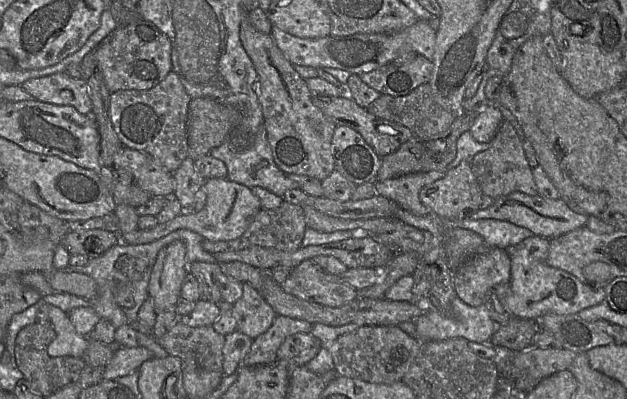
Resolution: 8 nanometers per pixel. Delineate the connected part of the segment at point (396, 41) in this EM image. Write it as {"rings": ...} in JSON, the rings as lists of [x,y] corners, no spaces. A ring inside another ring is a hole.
{"rings":[[[418,20],[413,25],[393,33],[355,33],[346,36],[325,36],[321,38],[300,38],[275,26],[270,35],[285,58],[293,65],[320,68],[337,68],[360,75],[372,71],[408,52],[423,55],[432,61],[436,31],[427,20]]]}

